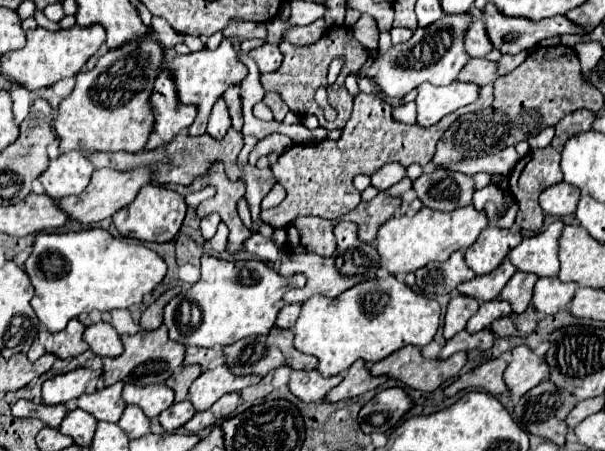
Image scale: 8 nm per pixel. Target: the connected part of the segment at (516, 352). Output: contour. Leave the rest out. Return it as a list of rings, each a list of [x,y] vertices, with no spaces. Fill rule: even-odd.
[[[519,345],[513,349],[511,363],[503,377],[509,391],[521,397],[529,389],[537,387],[541,381],[549,379],[549,365],[543,357],[535,355],[527,345]]]

